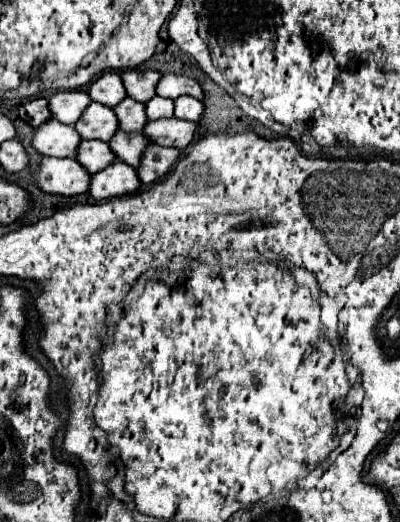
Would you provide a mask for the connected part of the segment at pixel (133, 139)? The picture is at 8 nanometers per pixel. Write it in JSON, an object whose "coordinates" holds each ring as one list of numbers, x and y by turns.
{"coordinates":[[119,130,109,140,109,146,121,162,137,168,137,160,141,160,141,152,149,144,145,144,145,140,141,140,141,132,123,132,123,130]]}

